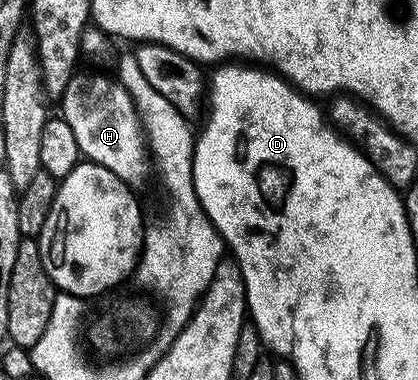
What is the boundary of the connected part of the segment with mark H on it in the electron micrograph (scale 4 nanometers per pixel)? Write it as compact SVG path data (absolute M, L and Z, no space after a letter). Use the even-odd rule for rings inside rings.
M86 71L73 74L66 90L58 97L59 115L70 122L70 130L74 130L85 161L106 166L106 170L118 174L130 186L137 186L147 178L148 172L150 176L150 153L140 115L119 79L112 77L111 80L108 76L95 76L95 71Z

